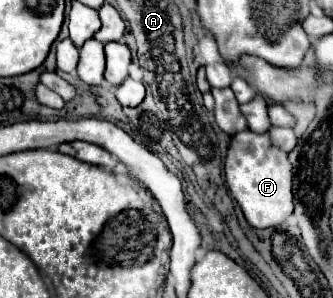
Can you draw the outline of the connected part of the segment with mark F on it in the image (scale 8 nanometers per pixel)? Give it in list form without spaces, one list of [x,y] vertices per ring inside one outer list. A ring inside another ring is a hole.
[[[252,130],[238,132],[232,136],[228,156],[226,156],[226,186],[232,198],[242,208],[248,224],[252,228],[272,228],[280,226],[294,210],[294,196],[292,196],[292,166],[288,156],[272,146],[270,136],[254,134]]]

